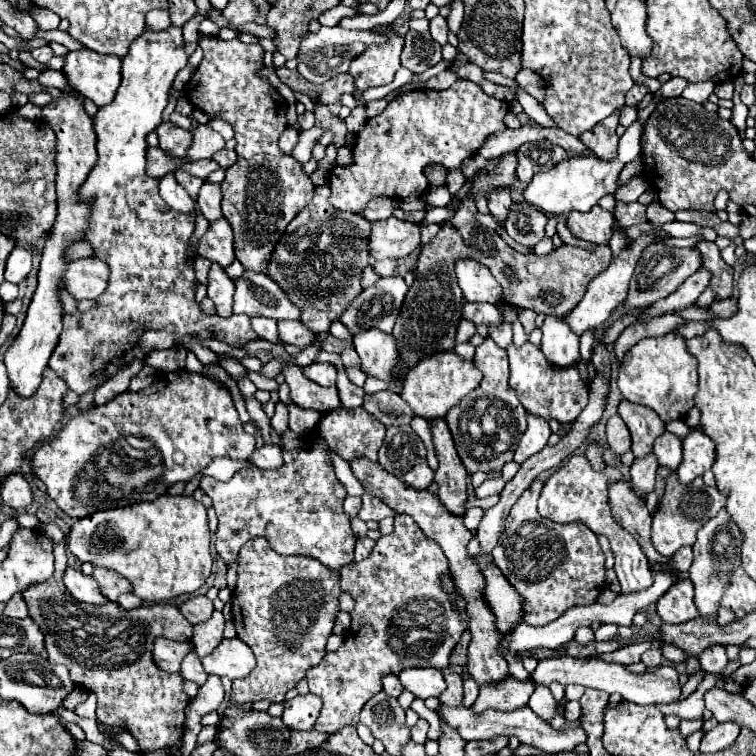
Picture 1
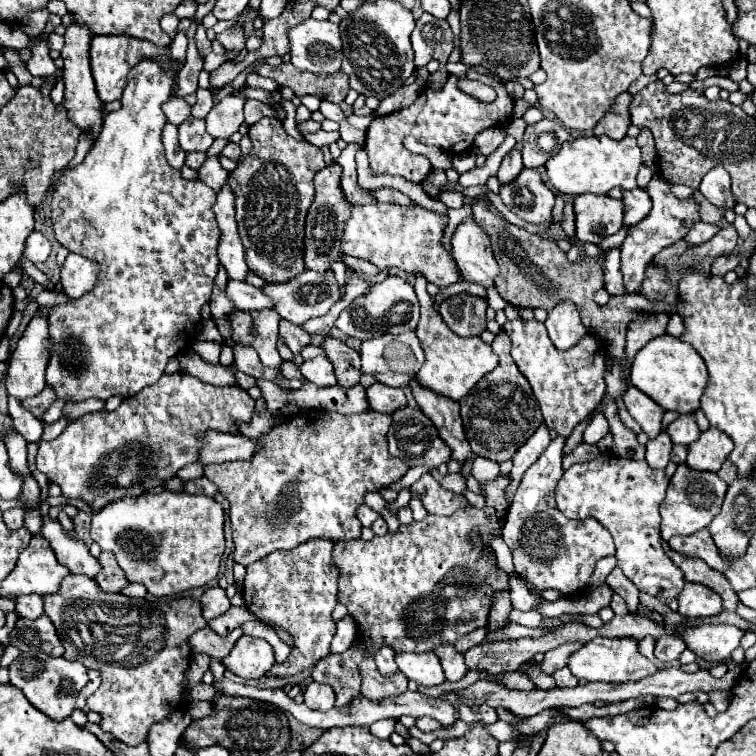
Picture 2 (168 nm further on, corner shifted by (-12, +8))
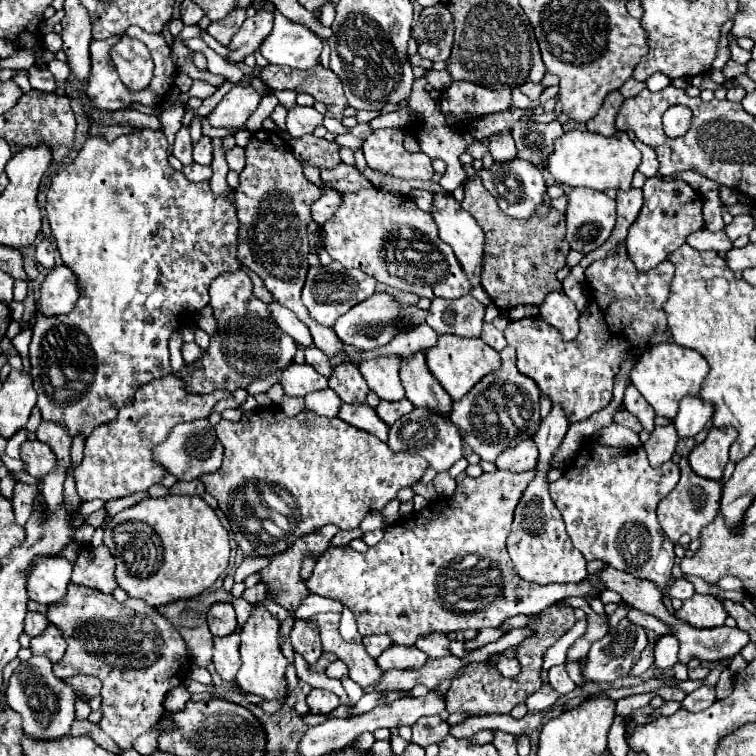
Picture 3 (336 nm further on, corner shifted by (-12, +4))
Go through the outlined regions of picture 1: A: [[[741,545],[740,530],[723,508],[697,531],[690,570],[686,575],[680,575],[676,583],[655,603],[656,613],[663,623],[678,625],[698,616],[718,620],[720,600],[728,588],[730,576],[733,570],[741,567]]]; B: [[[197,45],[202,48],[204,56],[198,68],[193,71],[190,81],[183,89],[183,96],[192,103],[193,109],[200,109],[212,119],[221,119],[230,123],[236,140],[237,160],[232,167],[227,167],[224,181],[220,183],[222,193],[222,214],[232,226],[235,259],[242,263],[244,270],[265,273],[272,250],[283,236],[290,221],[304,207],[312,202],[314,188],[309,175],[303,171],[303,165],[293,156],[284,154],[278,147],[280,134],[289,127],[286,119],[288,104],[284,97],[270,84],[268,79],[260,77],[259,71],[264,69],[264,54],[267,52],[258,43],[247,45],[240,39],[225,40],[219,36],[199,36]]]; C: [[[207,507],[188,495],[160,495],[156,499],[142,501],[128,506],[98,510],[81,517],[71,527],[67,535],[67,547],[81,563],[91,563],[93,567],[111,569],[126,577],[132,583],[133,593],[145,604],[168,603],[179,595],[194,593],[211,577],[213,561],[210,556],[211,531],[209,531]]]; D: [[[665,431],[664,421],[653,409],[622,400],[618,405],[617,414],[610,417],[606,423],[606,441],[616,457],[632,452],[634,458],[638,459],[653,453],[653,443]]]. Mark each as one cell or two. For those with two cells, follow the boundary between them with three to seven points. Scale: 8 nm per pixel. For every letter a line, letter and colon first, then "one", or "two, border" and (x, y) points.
A: two, border (686, 574), (692, 583), (693, 602), (699, 615)
B: one
C: one
D: two, border (616, 414), (621, 418), (629, 431), (631, 451)

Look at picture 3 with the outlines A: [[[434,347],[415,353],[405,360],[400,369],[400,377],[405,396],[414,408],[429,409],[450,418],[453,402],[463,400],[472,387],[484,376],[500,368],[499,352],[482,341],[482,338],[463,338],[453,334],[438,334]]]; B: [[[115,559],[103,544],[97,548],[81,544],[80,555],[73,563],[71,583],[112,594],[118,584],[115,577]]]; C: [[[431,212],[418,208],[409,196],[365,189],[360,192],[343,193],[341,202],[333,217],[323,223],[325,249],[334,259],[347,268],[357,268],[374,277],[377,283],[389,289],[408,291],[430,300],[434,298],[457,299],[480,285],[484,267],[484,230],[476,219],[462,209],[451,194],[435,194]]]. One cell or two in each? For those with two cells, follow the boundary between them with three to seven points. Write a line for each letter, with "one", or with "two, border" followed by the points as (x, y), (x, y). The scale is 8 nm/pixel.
A: two, border (422, 351), (424, 363), (429, 373), (453, 401)
B: one
C: two, border (431, 211), (437, 225), (438, 235), (452, 250), (467, 281), (472, 286)

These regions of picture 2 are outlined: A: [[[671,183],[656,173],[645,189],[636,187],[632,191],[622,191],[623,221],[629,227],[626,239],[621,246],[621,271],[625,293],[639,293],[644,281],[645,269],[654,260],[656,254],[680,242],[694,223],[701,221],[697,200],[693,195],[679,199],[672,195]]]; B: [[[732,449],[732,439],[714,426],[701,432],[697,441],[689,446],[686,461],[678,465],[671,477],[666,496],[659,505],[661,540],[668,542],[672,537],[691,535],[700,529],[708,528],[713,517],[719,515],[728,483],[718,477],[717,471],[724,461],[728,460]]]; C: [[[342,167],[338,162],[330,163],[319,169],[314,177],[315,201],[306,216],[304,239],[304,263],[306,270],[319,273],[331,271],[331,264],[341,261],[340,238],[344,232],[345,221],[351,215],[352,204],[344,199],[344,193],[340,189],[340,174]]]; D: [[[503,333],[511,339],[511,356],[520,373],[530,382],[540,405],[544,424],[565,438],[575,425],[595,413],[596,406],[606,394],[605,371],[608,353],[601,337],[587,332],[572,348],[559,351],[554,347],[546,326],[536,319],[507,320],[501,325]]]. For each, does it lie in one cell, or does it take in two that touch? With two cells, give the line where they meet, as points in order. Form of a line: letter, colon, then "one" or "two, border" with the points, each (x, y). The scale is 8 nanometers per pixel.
A: two, border (645, 189), (651, 207), (641, 219), (629, 227)
B: two, border (684, 462), (696, 470), (716, 472)
C: one
D: one

